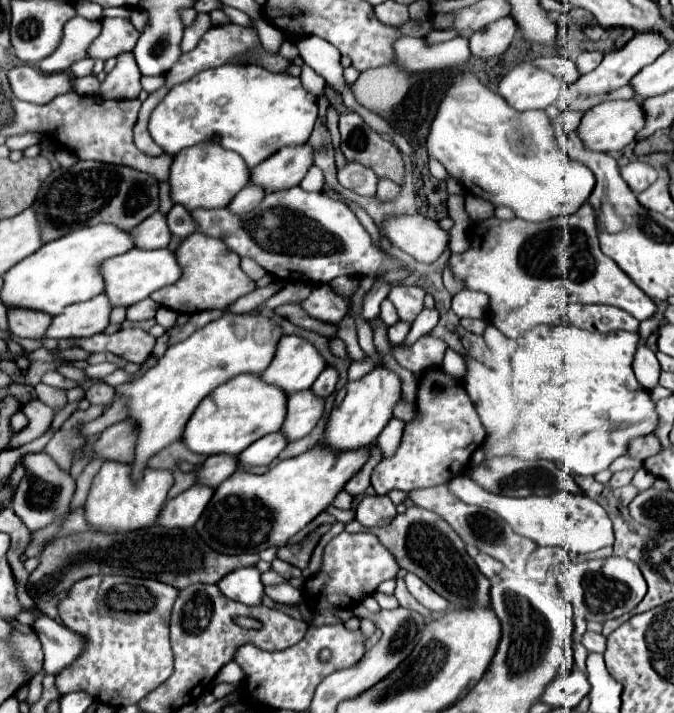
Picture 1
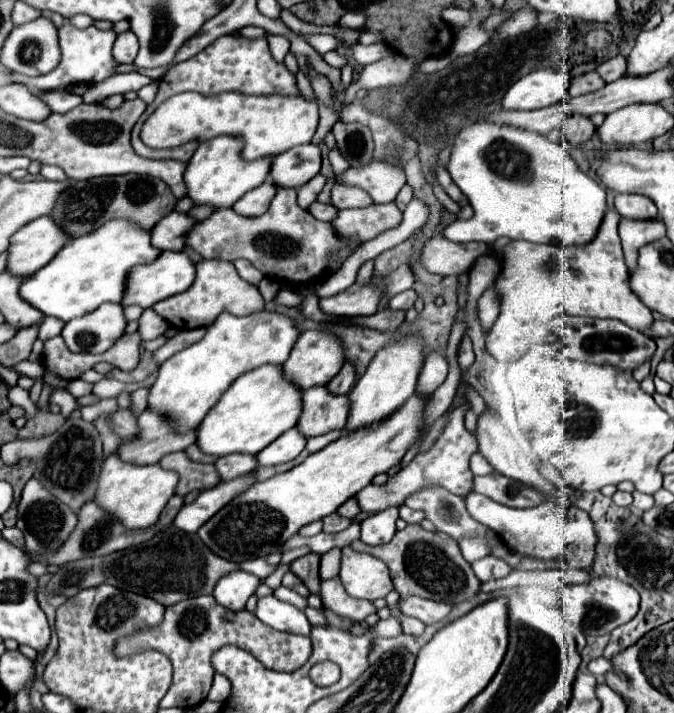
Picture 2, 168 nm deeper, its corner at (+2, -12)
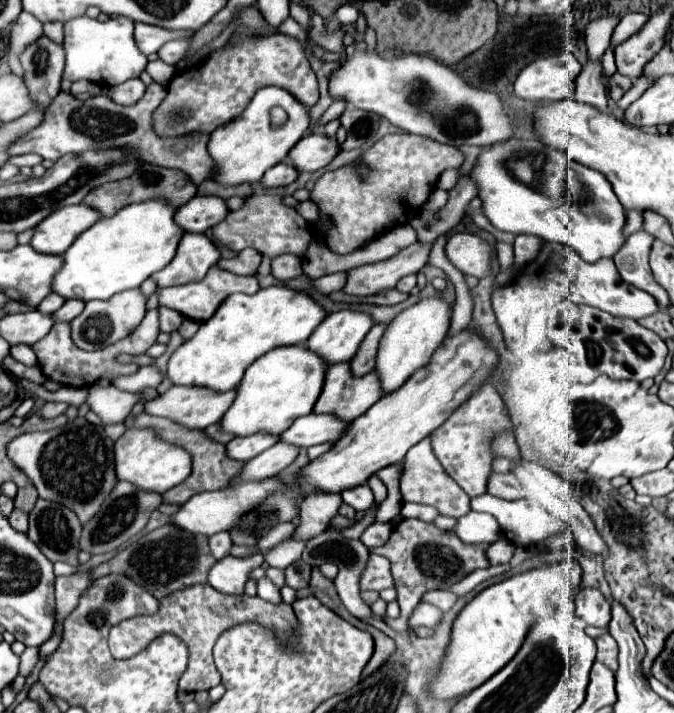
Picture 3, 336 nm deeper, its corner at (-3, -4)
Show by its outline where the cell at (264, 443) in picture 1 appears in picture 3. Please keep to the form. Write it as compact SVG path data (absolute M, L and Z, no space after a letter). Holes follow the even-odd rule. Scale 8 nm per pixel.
M310 412L298 418L286 432L282 432L280 440L302 448L310 448L314 444L324 444L324 442L336 444L344 436L348 426L350 426L348 422L340 420L334 414Z

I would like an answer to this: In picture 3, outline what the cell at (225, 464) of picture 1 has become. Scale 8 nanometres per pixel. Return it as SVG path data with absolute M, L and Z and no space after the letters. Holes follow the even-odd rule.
M256 432L252 436L236 436L234 440L230 440L226 444L226 450L228 450L230 458L248 462L254 456L258 456L260 452L264 452L266 448L274 446L278 440L280 440L278 436L272 436L268 432Z

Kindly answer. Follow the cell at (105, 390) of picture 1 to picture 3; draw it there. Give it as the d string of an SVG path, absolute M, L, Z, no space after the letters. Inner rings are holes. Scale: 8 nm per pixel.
M140 414L138 418L126 418L126 426L128 428L152 428L156 430L164 440L168 442L176 442L180 446L184 446L190 456L192 456L192 474L178 486L174 486L170 492L164 492L162 494L162 500L166 504L184 504L190 496L198 494L198 492L206 492L206 490L222 490L226 488L226 484L230 484L244 468L244 462L238 462L238 460L232 460L228 458L226 454L226 448L224 444L220 442L214 442L212 438L206 436L204 430L190 430L182 424L176 424L168 418L158 418L158 416L146 416L146 414Z

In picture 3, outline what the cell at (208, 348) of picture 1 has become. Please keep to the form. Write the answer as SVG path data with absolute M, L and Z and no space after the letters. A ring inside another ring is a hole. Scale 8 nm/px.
M288 286L260 288L256 294L230 294L216 314L200 324L200 330L186 340L168 362L168 378L182 386L206 386L216 392L240 384L246 368L278 346L304 344L314 328L326 318L326 310L306 292Z

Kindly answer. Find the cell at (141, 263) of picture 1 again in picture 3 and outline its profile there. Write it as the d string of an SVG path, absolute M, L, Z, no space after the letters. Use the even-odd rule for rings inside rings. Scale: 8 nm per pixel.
M186 232L178 244L174 260L158 270L152 278L158 282L158 288L188 284L202 280L206 272L220 260L220 250L206 234Z

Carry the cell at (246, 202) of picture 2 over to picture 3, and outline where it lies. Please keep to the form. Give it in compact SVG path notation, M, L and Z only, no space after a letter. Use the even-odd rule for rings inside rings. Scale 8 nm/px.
M280 162L280 164L272 166L272 168L264 174L262 184L264 184L266 188L288 186L288 184L292 184L296 178L298 178L298 170L296 170L294 166L290 166L290 164L286 164L286 162Z

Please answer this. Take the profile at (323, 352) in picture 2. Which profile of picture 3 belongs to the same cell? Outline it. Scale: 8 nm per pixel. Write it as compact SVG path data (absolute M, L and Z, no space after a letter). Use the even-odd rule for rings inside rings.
M340 310L326 316L326 320L312 332L306 348L316 352L324 362L338 364L348 362L358 352L364 336L374 326L374 320L366 312Z

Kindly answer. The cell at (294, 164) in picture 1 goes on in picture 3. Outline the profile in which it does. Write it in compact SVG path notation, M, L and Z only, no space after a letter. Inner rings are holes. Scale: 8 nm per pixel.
M306 134L288 154L288 162L300 172L316 172L328 166L338 154L340 144L326 134Z

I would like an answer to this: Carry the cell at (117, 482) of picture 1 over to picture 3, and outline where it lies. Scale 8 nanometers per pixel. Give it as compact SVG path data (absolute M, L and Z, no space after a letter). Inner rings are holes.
M128 428L114 446L116 454L116 476L118 480L126 480L136 484L142 490L164 494L166 490L174 488L176 484L184 482L192 470L190 454L172 442L162 440L156 436L152 428Z

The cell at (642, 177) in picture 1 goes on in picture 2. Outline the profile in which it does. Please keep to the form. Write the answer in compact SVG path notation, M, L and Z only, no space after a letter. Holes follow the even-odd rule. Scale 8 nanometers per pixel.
M617 194L615 208L621 216L627 218L653 218L657 216L657 206L651 198L643 194Z

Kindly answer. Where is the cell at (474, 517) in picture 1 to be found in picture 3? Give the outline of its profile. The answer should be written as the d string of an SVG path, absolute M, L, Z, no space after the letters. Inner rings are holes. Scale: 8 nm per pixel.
M430 438L420 440L416 446L412 446L404 458L404 474L400 478L400 494L404 502L420 502L434 506L442 516L460 518L470 512L470 498L468 494L444 472L438 458L434 456L430 448Z

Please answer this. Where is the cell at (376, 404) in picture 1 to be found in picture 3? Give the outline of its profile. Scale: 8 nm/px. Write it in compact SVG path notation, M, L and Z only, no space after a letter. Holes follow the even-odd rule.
M442 296L422 298L414 306L402 310L386 328L376 358L376 372L386 394L400 388L420 366L428 364L434 350L442 344L450 328L450 304Z

